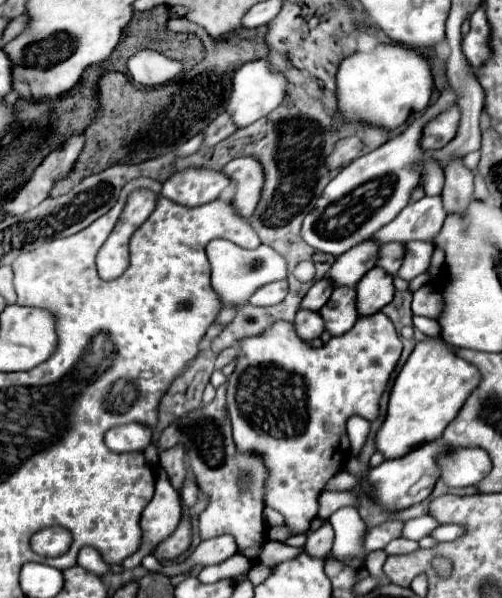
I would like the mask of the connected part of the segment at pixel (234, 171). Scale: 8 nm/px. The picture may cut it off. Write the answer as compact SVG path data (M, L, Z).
M238 157L224 167L224 173L236 185L236 197L232 205L242 217L250 217L260 201L260 189L264 187L264 171L256 157Z

